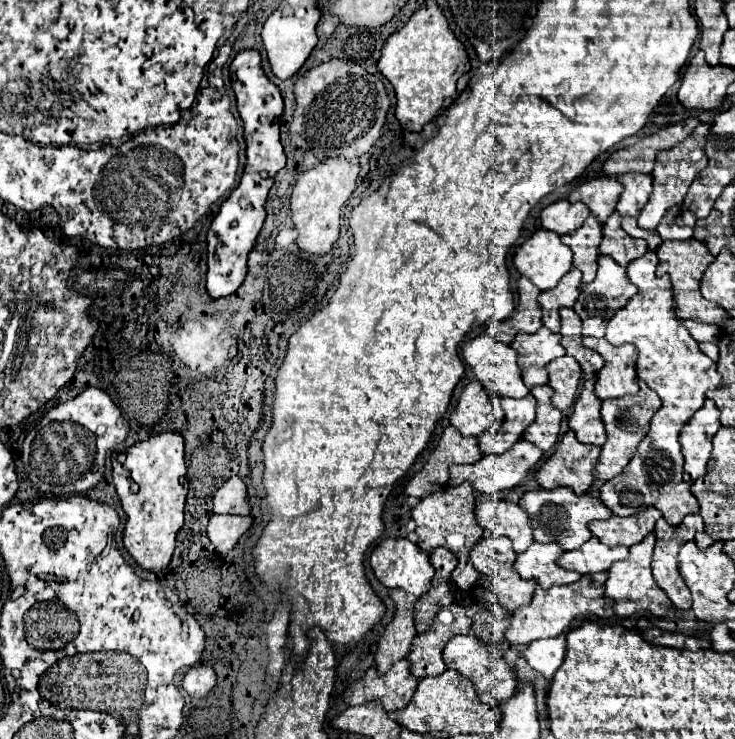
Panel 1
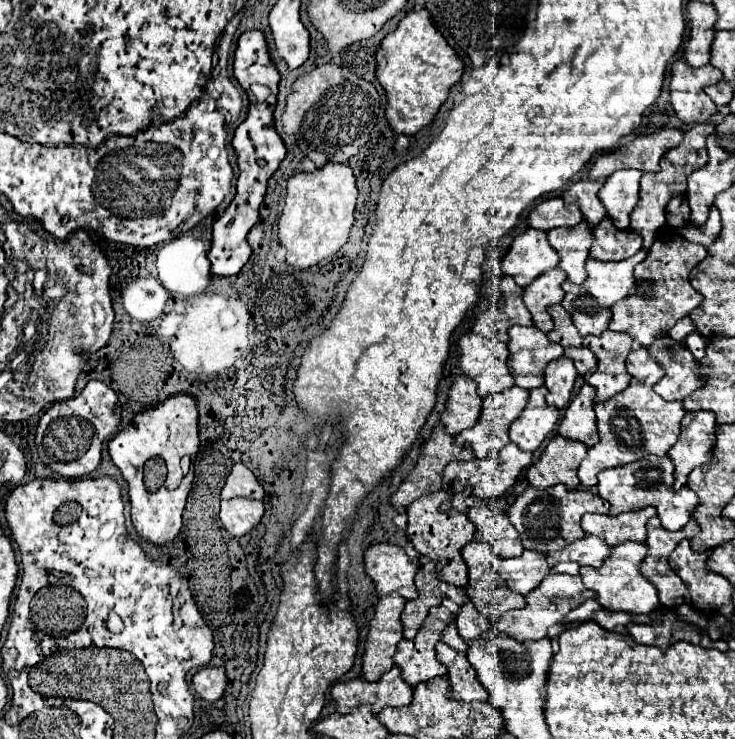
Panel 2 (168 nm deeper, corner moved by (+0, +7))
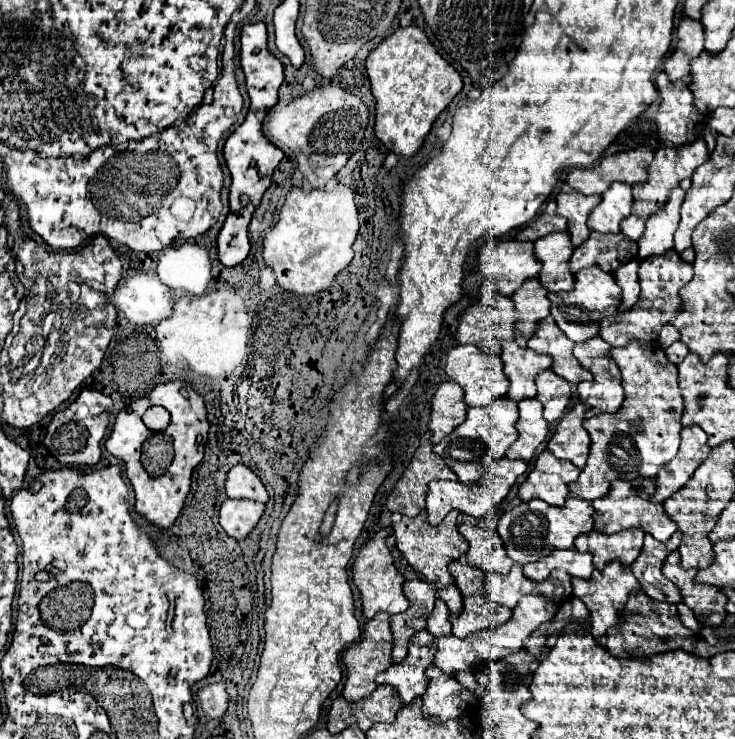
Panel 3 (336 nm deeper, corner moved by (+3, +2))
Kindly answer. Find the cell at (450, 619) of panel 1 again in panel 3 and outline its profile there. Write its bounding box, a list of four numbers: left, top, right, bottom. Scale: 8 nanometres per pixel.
[375,630,435,704]

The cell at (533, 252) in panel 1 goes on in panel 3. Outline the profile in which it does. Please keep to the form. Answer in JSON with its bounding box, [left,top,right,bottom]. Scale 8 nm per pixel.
[477,239,539,296]

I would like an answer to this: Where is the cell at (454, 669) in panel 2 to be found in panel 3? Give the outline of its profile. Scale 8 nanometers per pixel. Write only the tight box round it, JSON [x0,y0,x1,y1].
[423,664,475,722]

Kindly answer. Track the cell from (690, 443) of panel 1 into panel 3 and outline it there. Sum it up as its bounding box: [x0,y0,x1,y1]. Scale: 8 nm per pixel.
[651,428,711,504]

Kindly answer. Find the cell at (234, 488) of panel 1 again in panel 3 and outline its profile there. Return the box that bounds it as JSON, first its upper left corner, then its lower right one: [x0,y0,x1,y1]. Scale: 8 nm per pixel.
[227,464,269,502]

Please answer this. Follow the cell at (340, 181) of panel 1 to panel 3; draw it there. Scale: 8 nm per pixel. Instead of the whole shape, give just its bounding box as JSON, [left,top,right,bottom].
[263,184,359,296]

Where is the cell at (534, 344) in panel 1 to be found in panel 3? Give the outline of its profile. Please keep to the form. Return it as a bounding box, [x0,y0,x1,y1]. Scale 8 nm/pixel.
[501,342,551,402]

